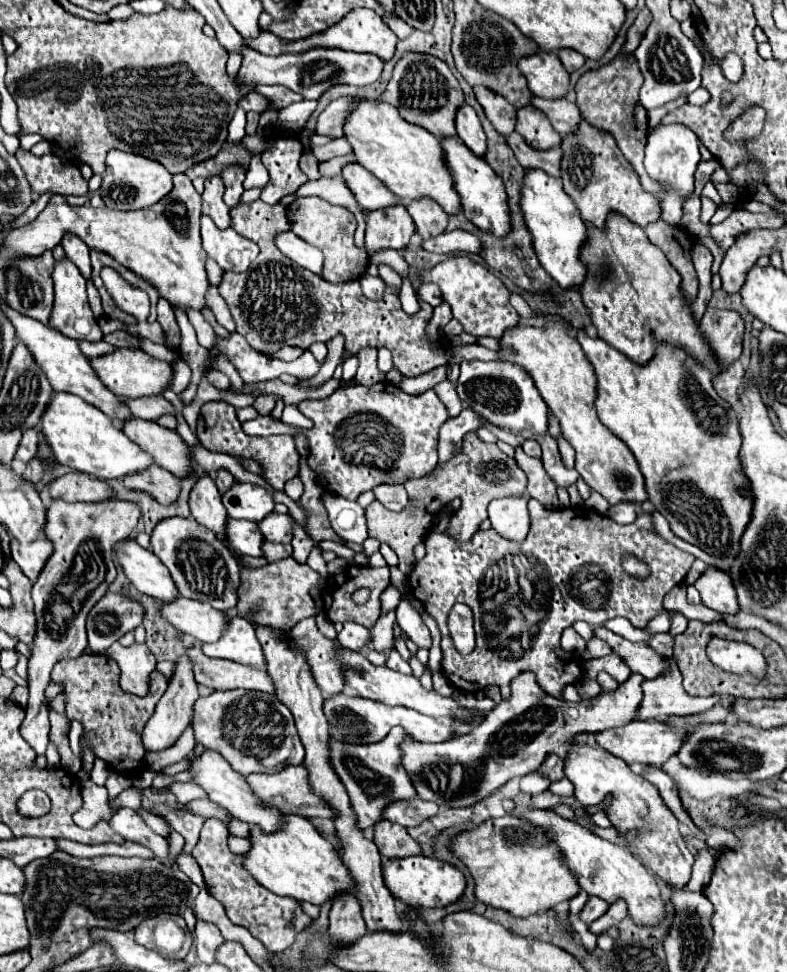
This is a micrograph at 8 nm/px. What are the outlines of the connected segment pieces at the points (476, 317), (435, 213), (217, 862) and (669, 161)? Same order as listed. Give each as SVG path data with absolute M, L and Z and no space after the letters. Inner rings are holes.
M467 255L449 257L433 269L423 271L423 283L437 283L441 287L443 299L451 305L453 317L463 325L465 333L471 333L475 337L499 339L507 329L513 329L519 323L519 315L511 307L509 291L501 283L501 279Z
M431 199L411 201L407 211L413 217L417 233L421 235L421 239L437 237L447 227L447 215L445 215L445 211L437 203L431 203Z
M209 819L205 821L205 827L201 829L201 839L193 849L193 857L203 869L207 889L217 901L221 901L227 917L235 925L249 929L251 935L257 937L269 953L281 953L293 945L299 931L311 925L311 917L303 913L301 905L295 903L295 899L283 899L267 889L261 889L261 883L245 871L243 855L235 855L229 851L228 836L227 827L219 819Z
M667 125L667 127L657 127L645 147L645 169L647 175L657 181L659 185L665 187L665 195L659 199L661 205L661 219L669 223L671 227L681 227L681 217L683 217L683 203L687 197L693 195L693 175L695 169L701 161L699 153L699 139L697 135L683 125Z

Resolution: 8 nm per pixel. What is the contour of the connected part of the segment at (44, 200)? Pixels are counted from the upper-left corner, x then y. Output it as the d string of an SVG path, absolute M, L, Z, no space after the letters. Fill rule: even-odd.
M43 193L43 195L39 195L39 199L37 199L29 209L27 209L25 215L21 215L19 219L13 221L13 229L15 229L15 227L21 227L25 221L33 221L33 219L35 219L35 217L37 217L45 207L47 207L47 203L49 203L51 197L53 197L53 193Z

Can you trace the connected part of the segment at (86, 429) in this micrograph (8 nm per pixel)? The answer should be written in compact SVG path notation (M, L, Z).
M55 393L47 411L43 413L41 433L53 449L55 461L75 471L87 473L95 479L123 479L131 473L141 473L155 465L153 457L135 445L121 429L113 425L107 415L91 407L77 395Z

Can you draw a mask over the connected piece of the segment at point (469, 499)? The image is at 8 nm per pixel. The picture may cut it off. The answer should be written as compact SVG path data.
M467 433L463 437L463 447L459 455L449 459L447 463L439 463L429 475L421 479L407 481L409 491L409 505L401 513L391 513L385 509L379 501L373 501L367 511L367 525L369 525L369 537L375 537L379 541L385 541L399 557L399 571L408 579L411 567L416 560L413 549L417 543L423 543L427 537L427 531L431 529L437 513L449 505L455 497L463 501L461 509L453 513L449 521L449 531L453 539L467 541L477 531L479 523L485 519L487 505L497 497L511 497L511 495L523 495L527 489L527 477L519 469L519 465L507 457L497 445L481 441L475 433Z

